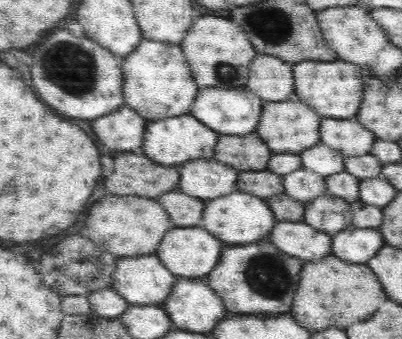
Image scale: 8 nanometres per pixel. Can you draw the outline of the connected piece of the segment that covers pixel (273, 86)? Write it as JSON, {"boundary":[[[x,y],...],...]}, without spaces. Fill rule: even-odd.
{"boundary":[[[257,54],[250,62],[248,85],[244,87],[250,89],[250,91],[254,91],[256,95],[264,99],[264,102],[292,99],[295,93],[292,68],[293,64],[286,63],[283,59],[276,56],[272,57],[272,55]]]}

